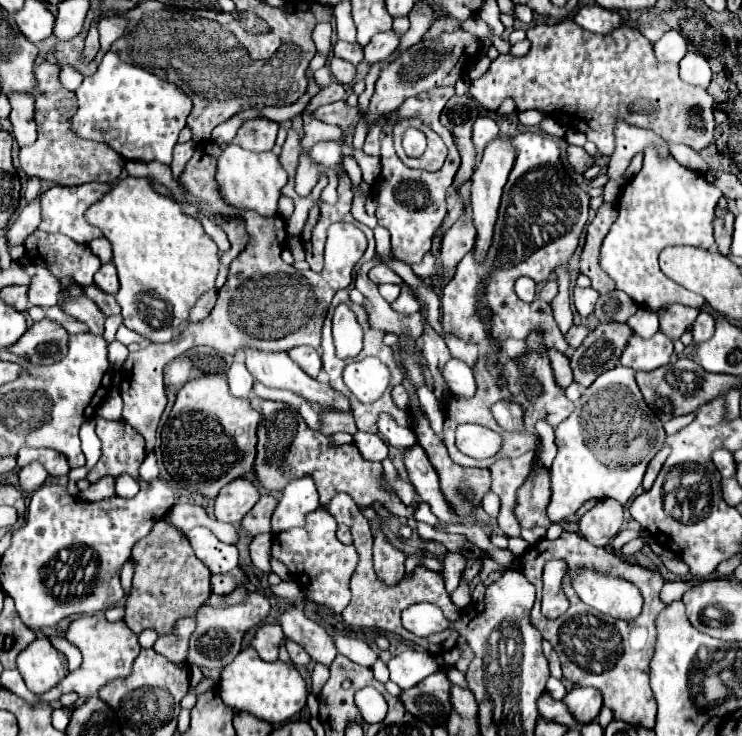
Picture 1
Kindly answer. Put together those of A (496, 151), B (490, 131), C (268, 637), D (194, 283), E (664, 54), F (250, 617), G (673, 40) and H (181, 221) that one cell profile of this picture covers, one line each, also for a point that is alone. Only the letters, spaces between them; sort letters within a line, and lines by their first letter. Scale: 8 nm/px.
A
B
C
D H
E G
F

